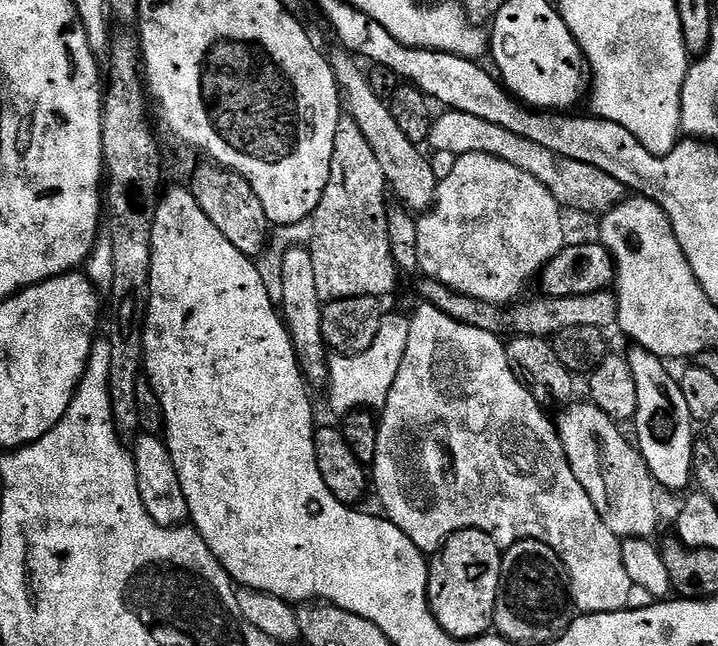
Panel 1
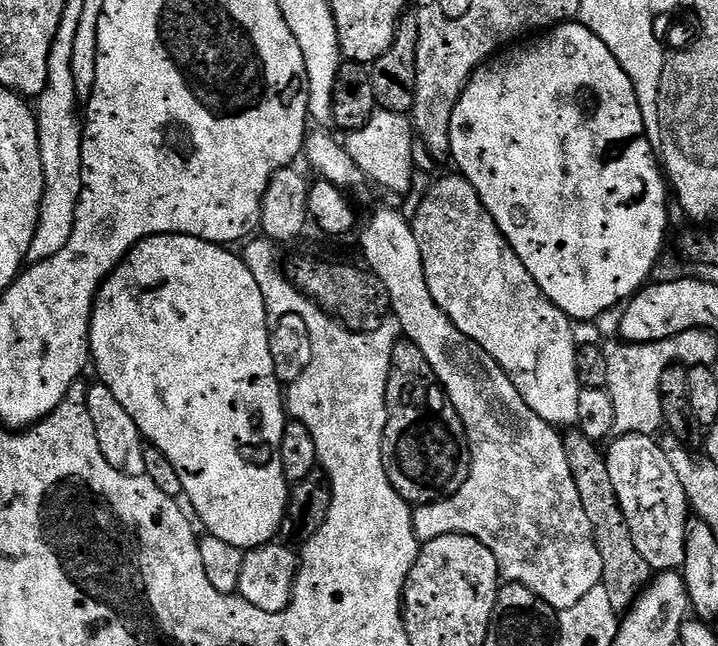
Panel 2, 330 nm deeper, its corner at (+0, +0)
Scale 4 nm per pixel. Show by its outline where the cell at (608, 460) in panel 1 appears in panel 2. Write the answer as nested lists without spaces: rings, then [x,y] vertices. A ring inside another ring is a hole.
[[[630,433],[617,435],[613,440],[613,444],[606,448],[608,473],[637,553],[656,572],[679,569],[684,563],[690,505],[678,482],[678,474],[670,470],[663,447],[652,436]]]

